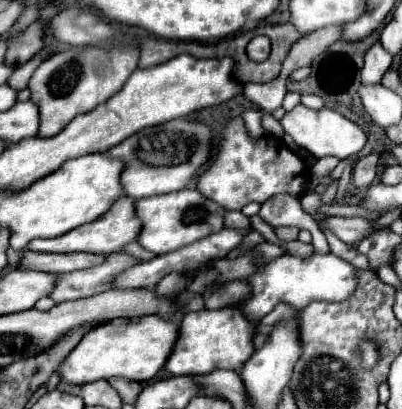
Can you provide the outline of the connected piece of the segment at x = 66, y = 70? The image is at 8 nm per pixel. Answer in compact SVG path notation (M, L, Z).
M124 45L112 49L100 47L84 47L84 49L68 49L50 59L42 61L40 67L30 77L30 101L40 109L40 129L38 137L58 135L76 115L96 109L100 103L108 101L114 93L122 89L126 79L138 65L138 47Z

